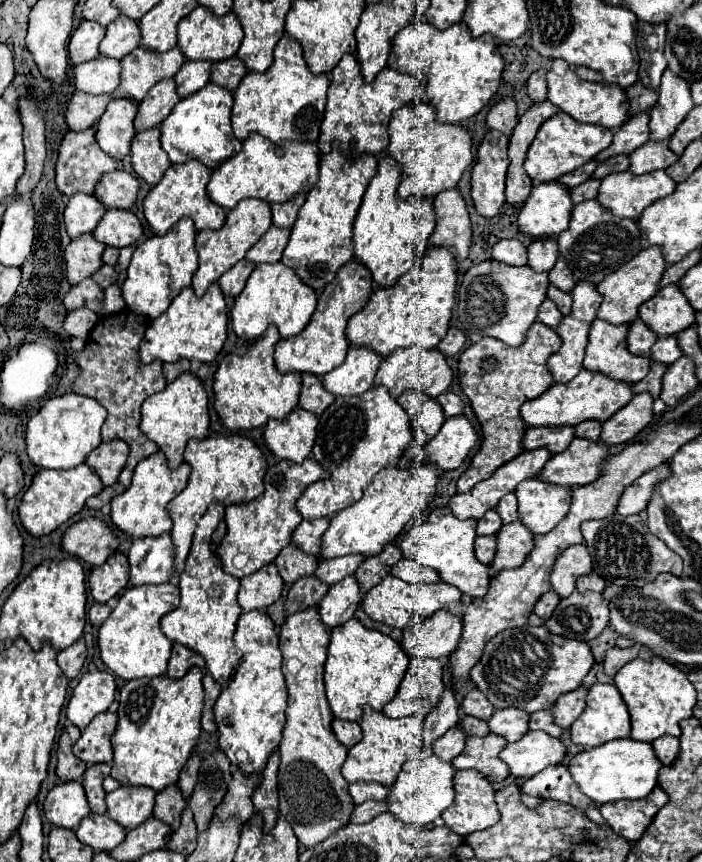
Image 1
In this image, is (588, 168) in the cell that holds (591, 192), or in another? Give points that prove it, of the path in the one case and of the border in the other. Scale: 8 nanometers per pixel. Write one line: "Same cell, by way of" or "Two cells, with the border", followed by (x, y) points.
Two cells, with the border (556, 239), (560, 232), (568, 228), (571, 213), (575, 206), (570, 198), (569, 189), (575, 188), (586, 182), (586, 180), (591, 179)

